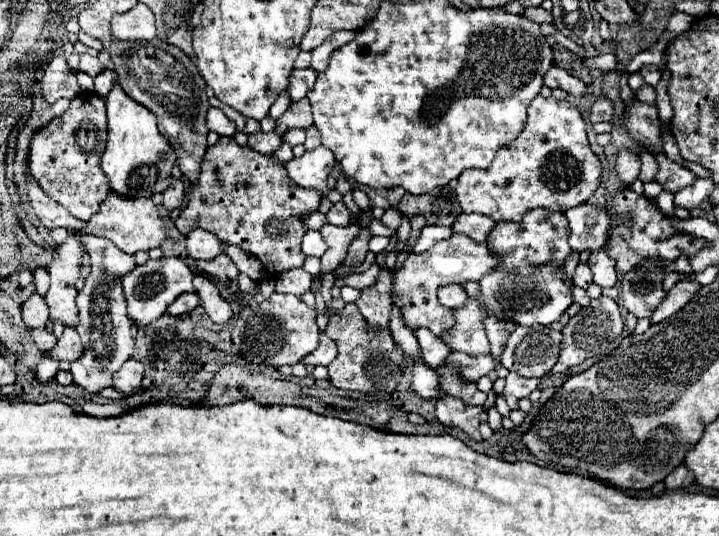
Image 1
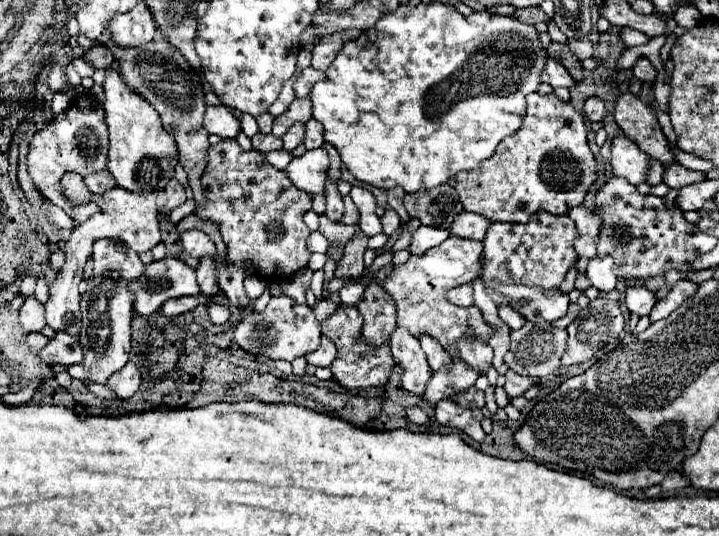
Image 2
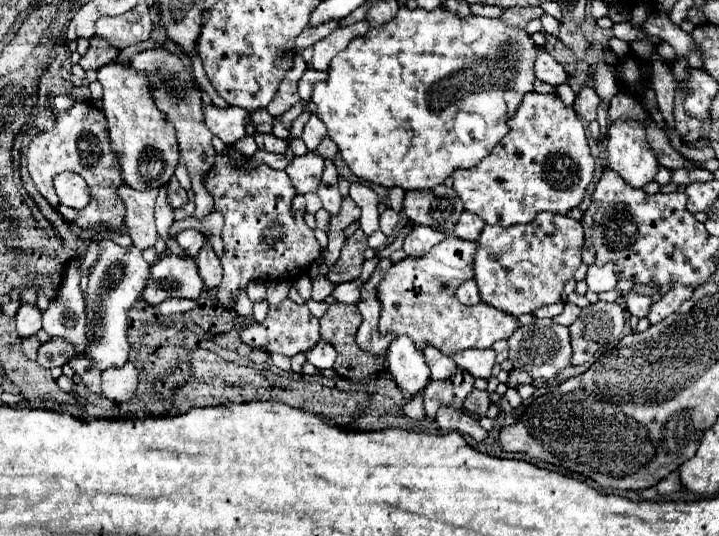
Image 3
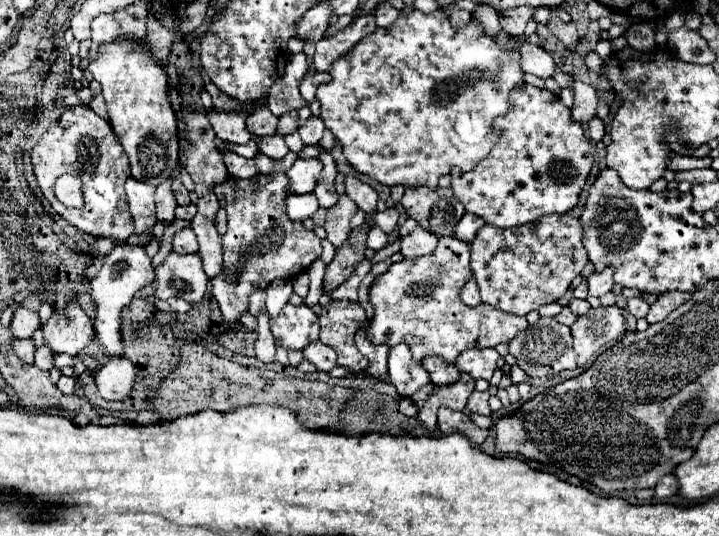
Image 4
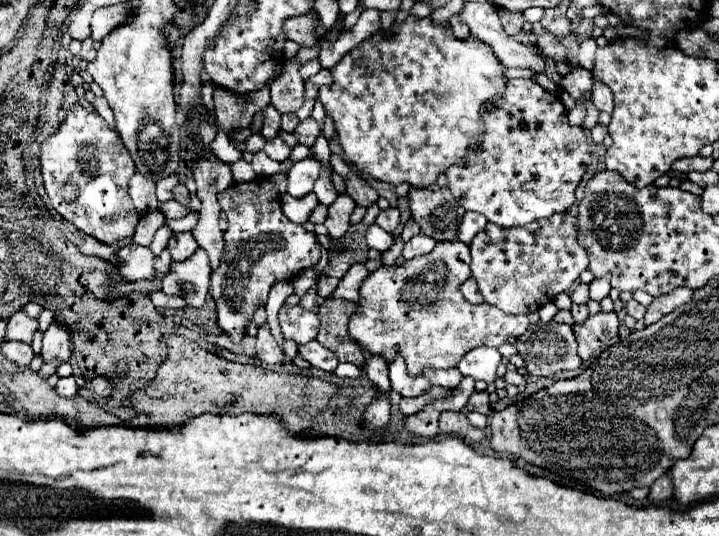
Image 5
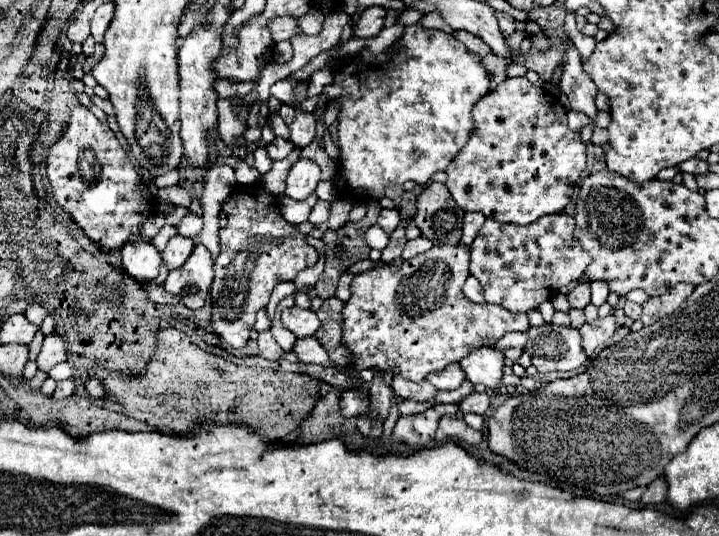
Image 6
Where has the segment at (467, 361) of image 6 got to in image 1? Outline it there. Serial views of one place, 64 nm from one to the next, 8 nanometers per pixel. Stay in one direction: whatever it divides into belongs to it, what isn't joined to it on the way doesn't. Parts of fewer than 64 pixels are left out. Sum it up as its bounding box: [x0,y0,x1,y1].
[442,262,574,356]

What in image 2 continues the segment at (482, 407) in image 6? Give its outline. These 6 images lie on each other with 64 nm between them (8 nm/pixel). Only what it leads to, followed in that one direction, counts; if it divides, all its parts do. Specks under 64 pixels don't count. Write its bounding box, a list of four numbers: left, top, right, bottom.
[454,386,484,408]

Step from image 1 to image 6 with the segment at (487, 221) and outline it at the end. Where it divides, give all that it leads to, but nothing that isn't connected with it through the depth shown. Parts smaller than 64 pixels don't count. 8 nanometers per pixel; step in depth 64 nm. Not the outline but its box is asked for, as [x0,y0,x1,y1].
[462,212,484,246]

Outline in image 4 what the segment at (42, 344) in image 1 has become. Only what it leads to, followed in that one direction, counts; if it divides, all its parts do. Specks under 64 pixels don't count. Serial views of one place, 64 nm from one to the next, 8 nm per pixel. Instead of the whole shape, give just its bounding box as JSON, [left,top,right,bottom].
[14,338,36,364]

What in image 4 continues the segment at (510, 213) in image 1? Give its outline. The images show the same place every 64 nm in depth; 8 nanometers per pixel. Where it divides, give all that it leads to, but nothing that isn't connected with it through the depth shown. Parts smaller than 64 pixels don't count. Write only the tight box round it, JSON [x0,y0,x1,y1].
[450,84,594,228]

